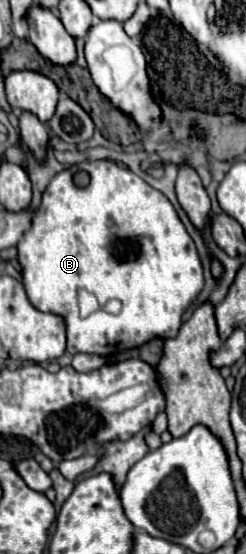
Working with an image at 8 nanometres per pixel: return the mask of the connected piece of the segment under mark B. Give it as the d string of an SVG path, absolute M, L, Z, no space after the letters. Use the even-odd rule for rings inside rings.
M84 161L58 173L46 187L38 209L32 215L28 233L18 241L18 261L22 265L22 283L26 287L28 273L28 299L40 311L50 311L66 319L68 351L112 355L132 347L144 345L148 339L170 339L178 335L184 309L194 301L204 285L202 265L194 241L186 233L172 203L148 183L144 183L130 169L122 169L112 161ZM84 169L90 175L86 187L74 183L74 173ZM78 289L88 289L104 299L118 299L122 309L118 315L104 313L102 309L90 317L80 317Z

